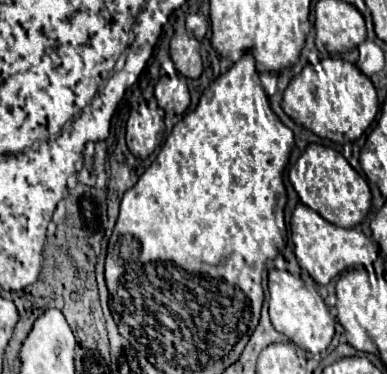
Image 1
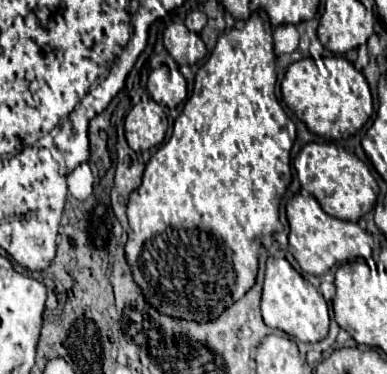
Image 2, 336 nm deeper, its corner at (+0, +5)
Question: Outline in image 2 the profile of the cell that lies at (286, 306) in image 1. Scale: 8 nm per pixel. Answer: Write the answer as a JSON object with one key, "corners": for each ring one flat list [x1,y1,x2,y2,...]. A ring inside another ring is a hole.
{"corners":[[268,257,266,261,266,279,262,291,262,319,268,327,280,329,300,341,316,343,328,335,328,305,316,287,306,281,286,259]]}

